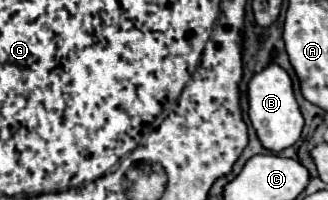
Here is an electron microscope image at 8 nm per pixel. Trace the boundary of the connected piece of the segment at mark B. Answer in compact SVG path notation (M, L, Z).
M273 63L251 77L247 85L247 101L249 101L249 121L265 149L279 153L281 149L291 147L299 139L303 129L303 115L293 95L291 77L279 65Z

